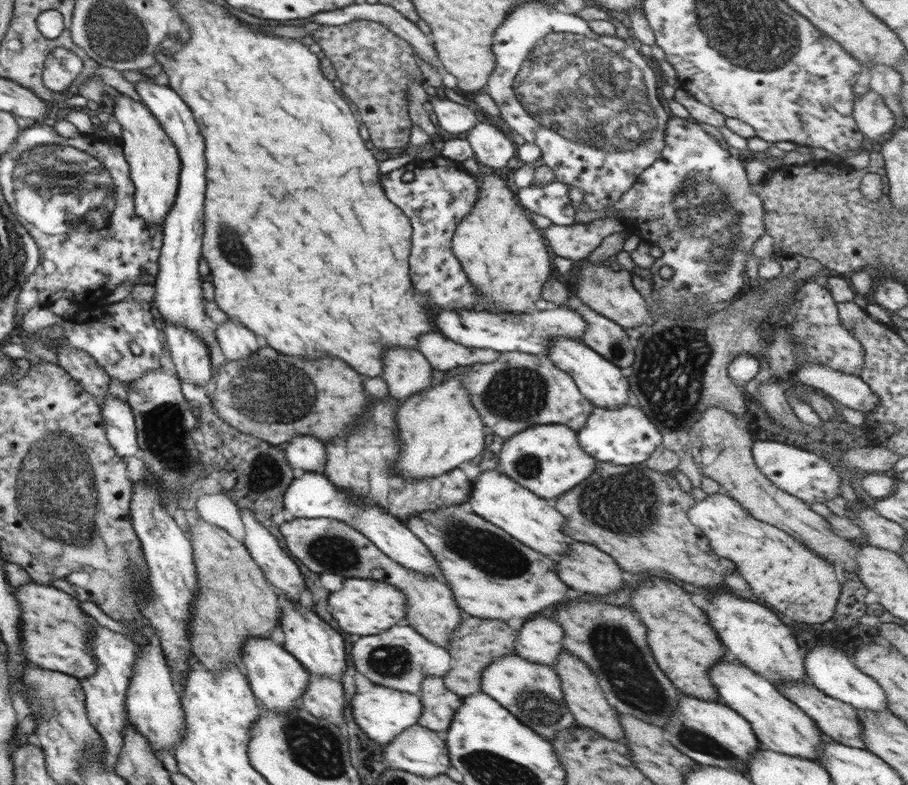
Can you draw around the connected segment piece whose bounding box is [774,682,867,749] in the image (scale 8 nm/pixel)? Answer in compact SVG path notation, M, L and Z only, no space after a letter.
M775 684L776 689L791 700L797 707L800 707L808 716L812 717L816 726L826 737L834 739L837 743L848 745L854 748L865 748L865 744L861 739L861 721L859 719L858 710L847 702L832 698L824 694L812 684Z

